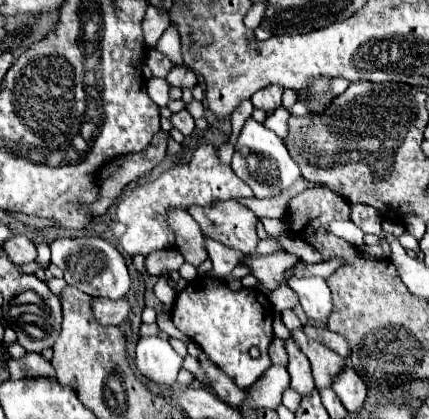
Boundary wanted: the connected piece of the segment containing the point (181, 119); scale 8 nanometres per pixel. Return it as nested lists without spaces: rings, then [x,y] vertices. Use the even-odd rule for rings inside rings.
[[[182,110],[182,112],[178,112],[178,114],[172,114],[170,122],[172,122],[172,126],[178,128],[184,136],[190,136],[192,130],[194,130],[194,118],[190,116],[188,110]]]

